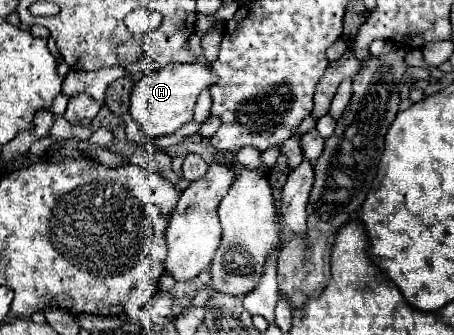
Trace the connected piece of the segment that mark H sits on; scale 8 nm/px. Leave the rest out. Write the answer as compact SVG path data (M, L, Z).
M202 62L168 64L160 70L146 74L134 84L130 96L130 114L146 138L152 140L152 138L166 136L192 120L194 106L200 92L210 88L214 82L216 82L216 74L210 72L208 64Z

